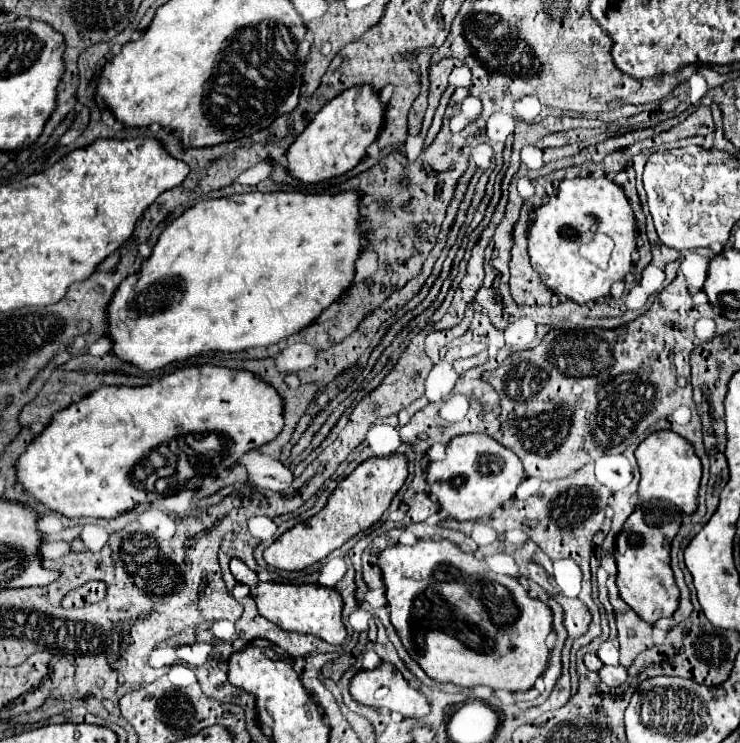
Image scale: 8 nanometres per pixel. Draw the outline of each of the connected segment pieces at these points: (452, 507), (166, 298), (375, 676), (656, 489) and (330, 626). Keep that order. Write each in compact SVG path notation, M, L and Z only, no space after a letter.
M459 435L451 439L445 459L431 461L427 469L429 493L433 493L441 505L441 511L459 521L477 521L491 515L497 507L513 499L525 471L521 459L489 435Z
M251 191L251 193L243 193L243 195L231 195L231 197L223 197L223 199L205 199L205 201L199 201L197 205L189 207L183 215L179 215L159 237L157 245L153 247L153 255L149 259L143 261L141 265L141 271L139 275L129 275L117 289L115 297L113 297L113 303L109 307L109 337L113 341L113 353L119 355L123 361L127 363L133 363L137 365L139 369L143 371L153 371L153 369L161 369L173 361L181 361L185 357L195 357L199 353L205 353L205 351L225 351L225 353L235 353L235 351L243 351L243 349L251 349L251 347L267 347L267 345L275 345L279 343L281 339L285 337L291 337L295 333L301 333L305 327L313 325L317 321L317 317L327 309L331 307L335 301L339 301L339 297L349 289L349 285L353 283L353 277L355 277L355 259L361 255L363 251L363 245L361 241L365 239L365 231L361 231L361 193L359 191L343 191L343 193L337 193L337 195L329 195L329 193L323 193L323 195L307 195L307 193L299 193L299 191L273 191L273 193L261 193L261 191Z
M381 663L379 667L371 669L371 671L359 671L353 679L351 679L351 687L349 687L353 699L361 705L369 705L369 707L385 707L389 711L399 711L403 717L423 717L429 713L429 703L423 697L421 691L413 689L405 677L401 675L401 671L391 665L391 663Z
M675 431L651 433L637 447L635 457L641 471L639 501L615 541L615 559L619 569L617 587L621 599L635 609L643 621L657 623L663 617L671 617L679 607L679 589L671 571L669 551L683 519L697 511L701 459L693 445Z
M231 559L231 573L239 583L245 583L251 587L251 597L257 603L259 613L269 619L271 623L279 625L285 631L297 631L297 633L309 633L317 635L323 641L331 645L339 645L347 639L347 629L341 619L343 609L343 597L329 587L321 585L285 585L285 583L263 583L259 581L257 573L251 571L241 559Z

